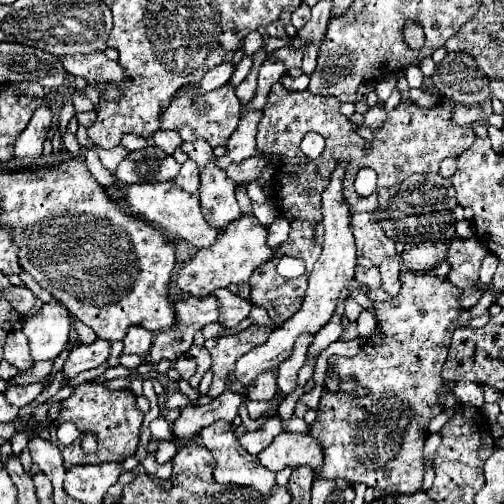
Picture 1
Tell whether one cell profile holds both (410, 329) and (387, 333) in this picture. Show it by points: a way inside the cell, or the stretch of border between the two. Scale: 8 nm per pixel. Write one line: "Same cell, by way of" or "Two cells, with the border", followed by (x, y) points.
Same cell, by way of (388, 332)

